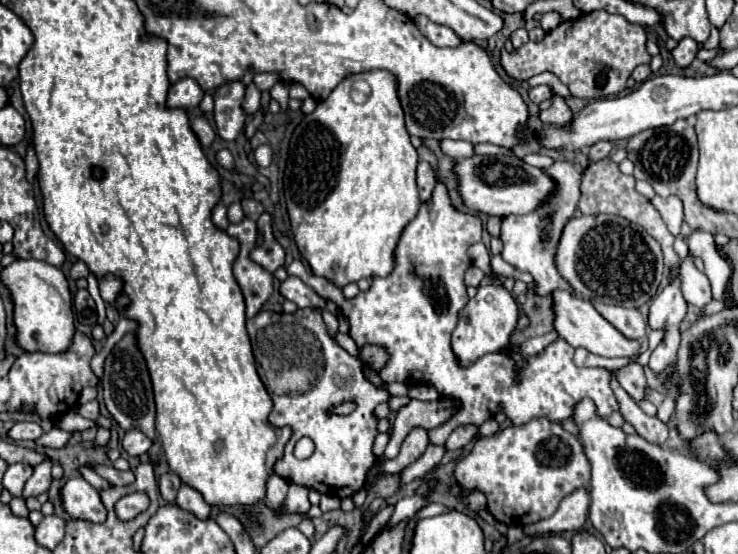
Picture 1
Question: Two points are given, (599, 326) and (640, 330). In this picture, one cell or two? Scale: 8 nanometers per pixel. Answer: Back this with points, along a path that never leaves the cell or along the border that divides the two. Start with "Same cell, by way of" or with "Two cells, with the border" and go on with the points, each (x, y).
Two cells, with the border (592, 303), (596, 310), (612, 326), (620, 330), (624, 336), (643, 342)

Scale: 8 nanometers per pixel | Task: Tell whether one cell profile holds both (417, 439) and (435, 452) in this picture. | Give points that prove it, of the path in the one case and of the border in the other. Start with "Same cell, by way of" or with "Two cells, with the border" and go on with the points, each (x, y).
Two cells, with the border (400, 474), (408, 466), (416, 462), (430, 444)

